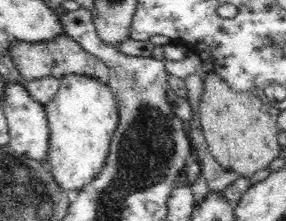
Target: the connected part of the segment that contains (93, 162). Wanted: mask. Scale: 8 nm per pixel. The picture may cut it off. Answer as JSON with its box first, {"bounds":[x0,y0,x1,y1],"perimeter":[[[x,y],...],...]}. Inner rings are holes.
{"bounds":[44,75,119,191],"perimeter":[[[66,75],[60,81],[56,96],[45,105],[51,132],[44,163],[62,191],[80,191],[98,177],[108,157],[119,122],[115,85],[106,86],[87,75]]]}

